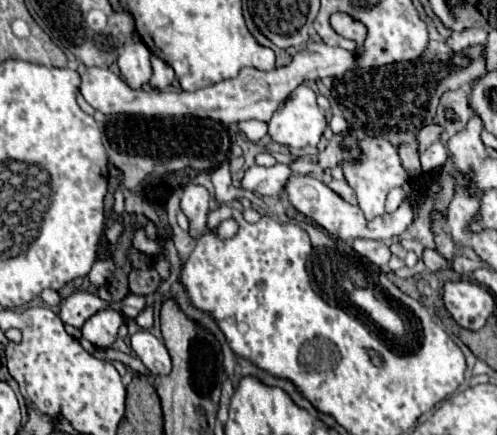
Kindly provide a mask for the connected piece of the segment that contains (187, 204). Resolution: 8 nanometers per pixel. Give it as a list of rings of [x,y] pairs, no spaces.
[[[198,184],[184,186],[180,208],[190,218],[190,234],[194,238],[206,232],[208,202],[210,202],[210,192],[204,186],[198,186]]]

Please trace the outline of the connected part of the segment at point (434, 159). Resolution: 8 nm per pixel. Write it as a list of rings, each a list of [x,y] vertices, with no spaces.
[[[434,142],[426,152],[420,154],[420,162],[422,162],[422,170],[428,172],[434,166],[440,166],[446,162],[446,148],[440,142]]]

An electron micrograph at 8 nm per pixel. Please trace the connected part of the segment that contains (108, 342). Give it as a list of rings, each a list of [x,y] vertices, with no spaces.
[[[100,310],[84,326],[82,336],[96,348],[110,348],[116,342],[116,332],[122,324],[122,316],[114,310]]]

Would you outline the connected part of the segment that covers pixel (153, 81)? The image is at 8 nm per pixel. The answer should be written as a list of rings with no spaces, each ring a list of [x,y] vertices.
[[[152,56],[152,68],[154,68],[154,74],[150,78],[150,86],[154,90],[166,90],[172,84],[172,80],[174,80],[172,68],[164,60],[160,60],[156,56]]]

